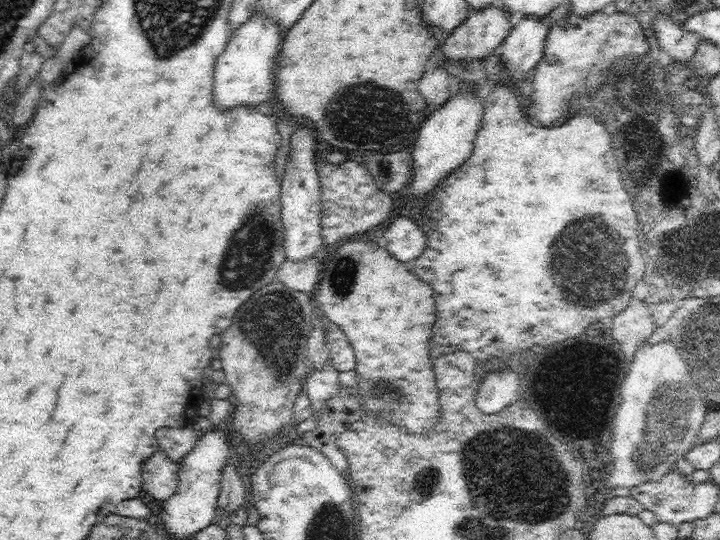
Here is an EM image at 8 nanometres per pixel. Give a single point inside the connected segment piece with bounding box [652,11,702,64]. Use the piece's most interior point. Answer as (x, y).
(681, 45)

